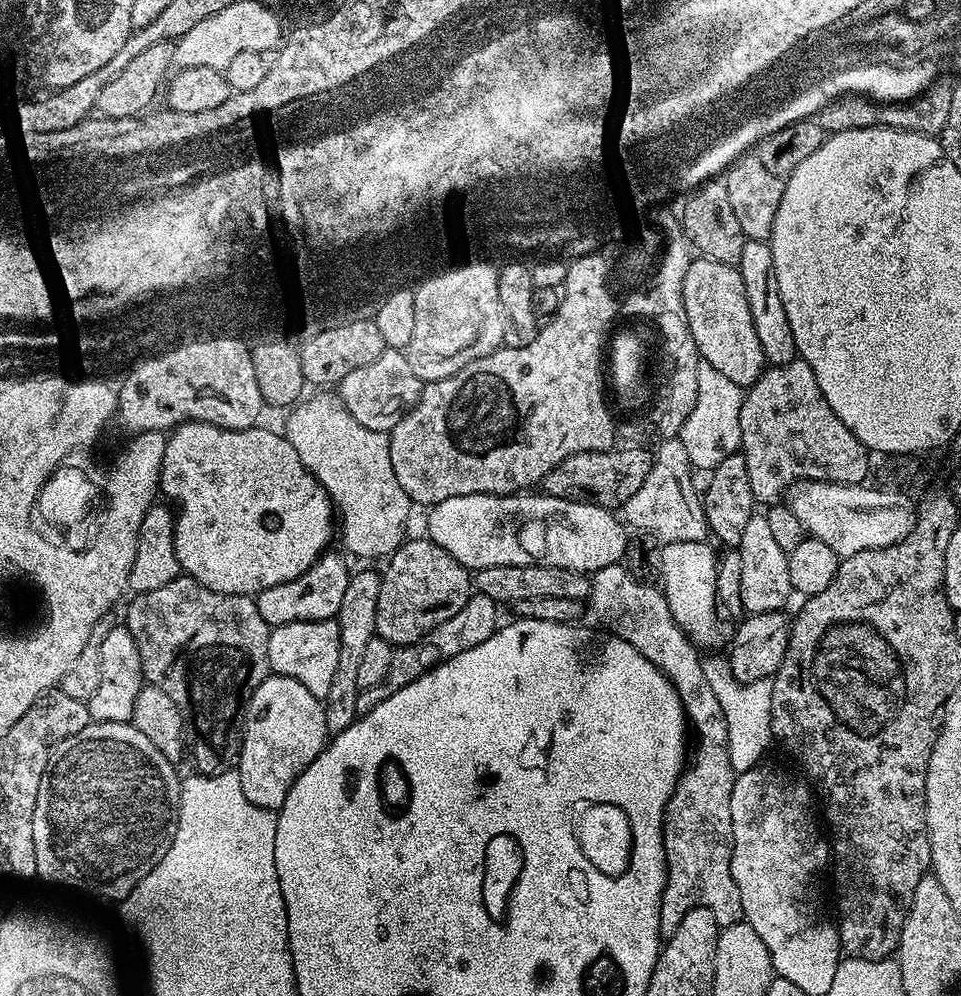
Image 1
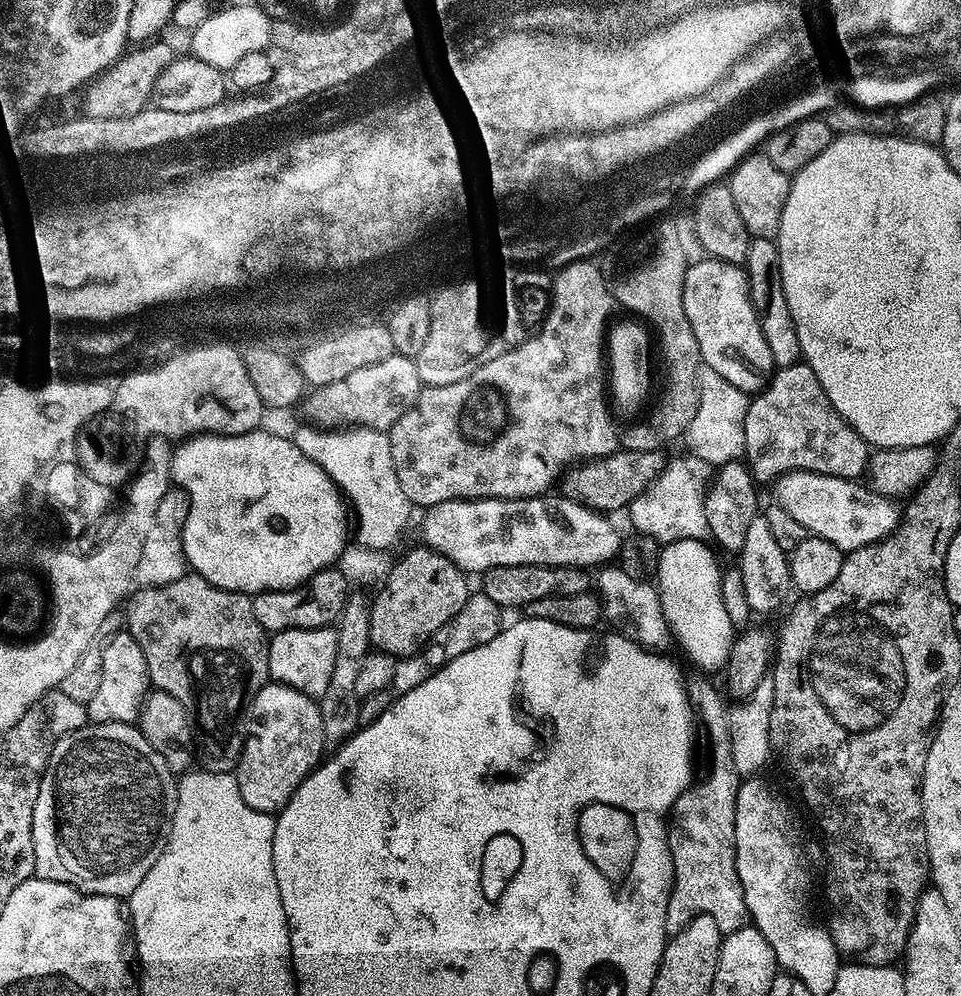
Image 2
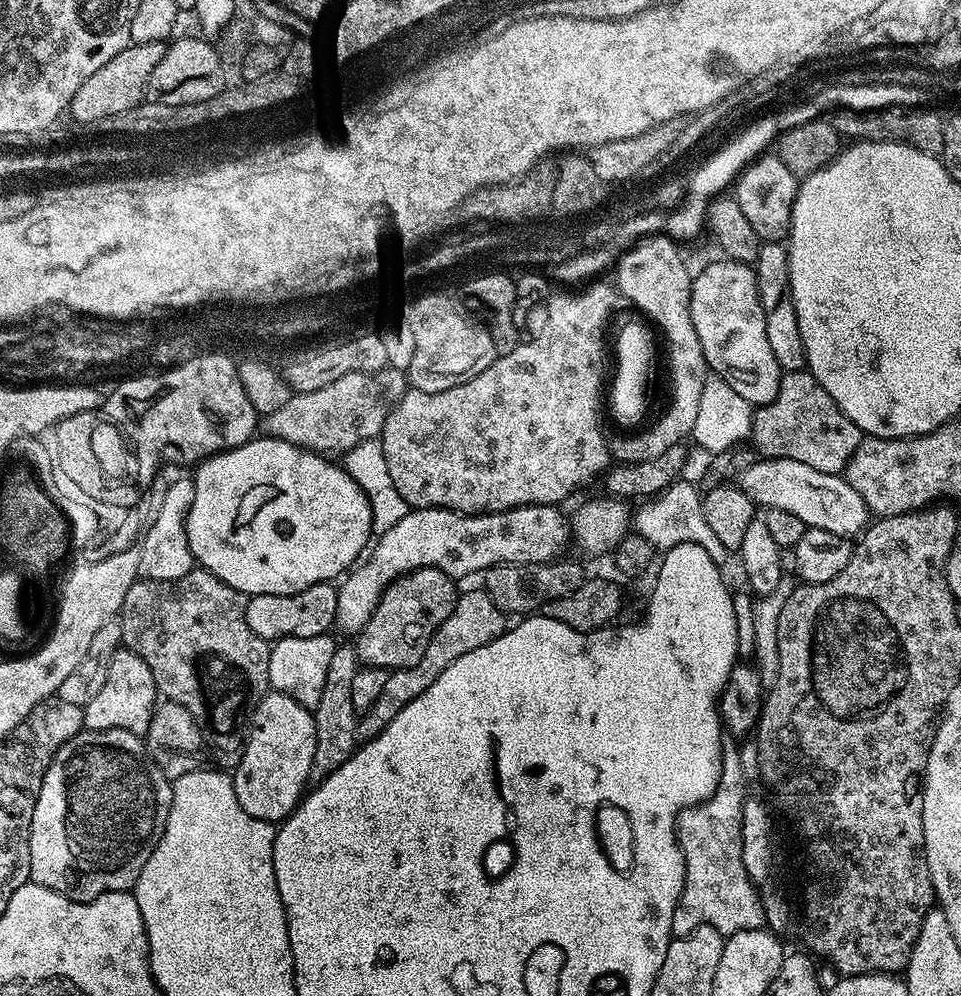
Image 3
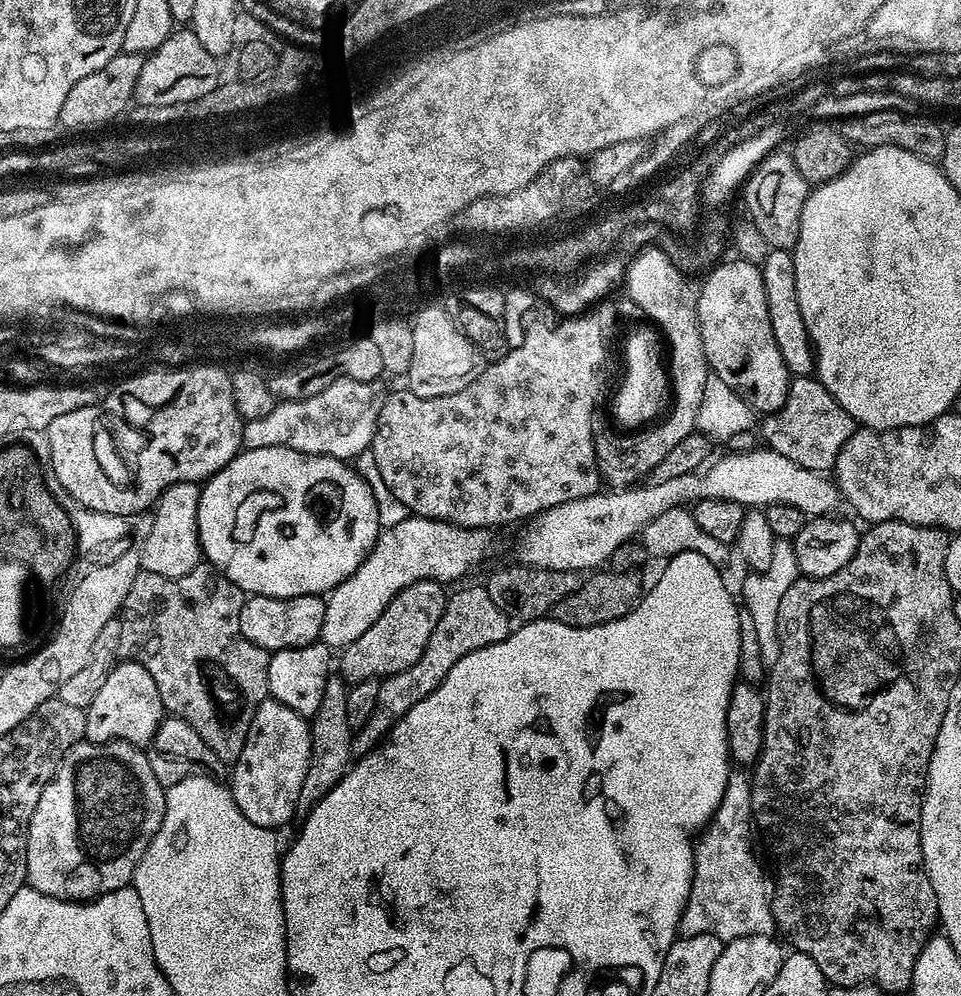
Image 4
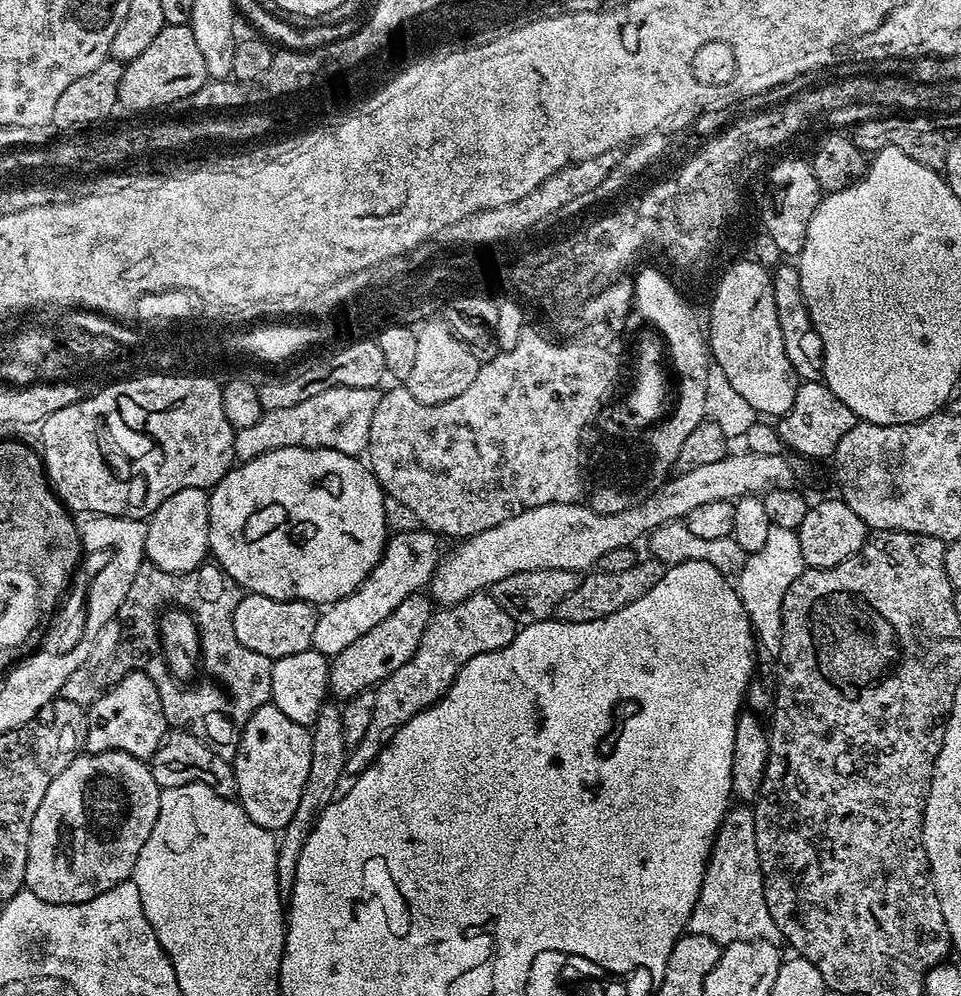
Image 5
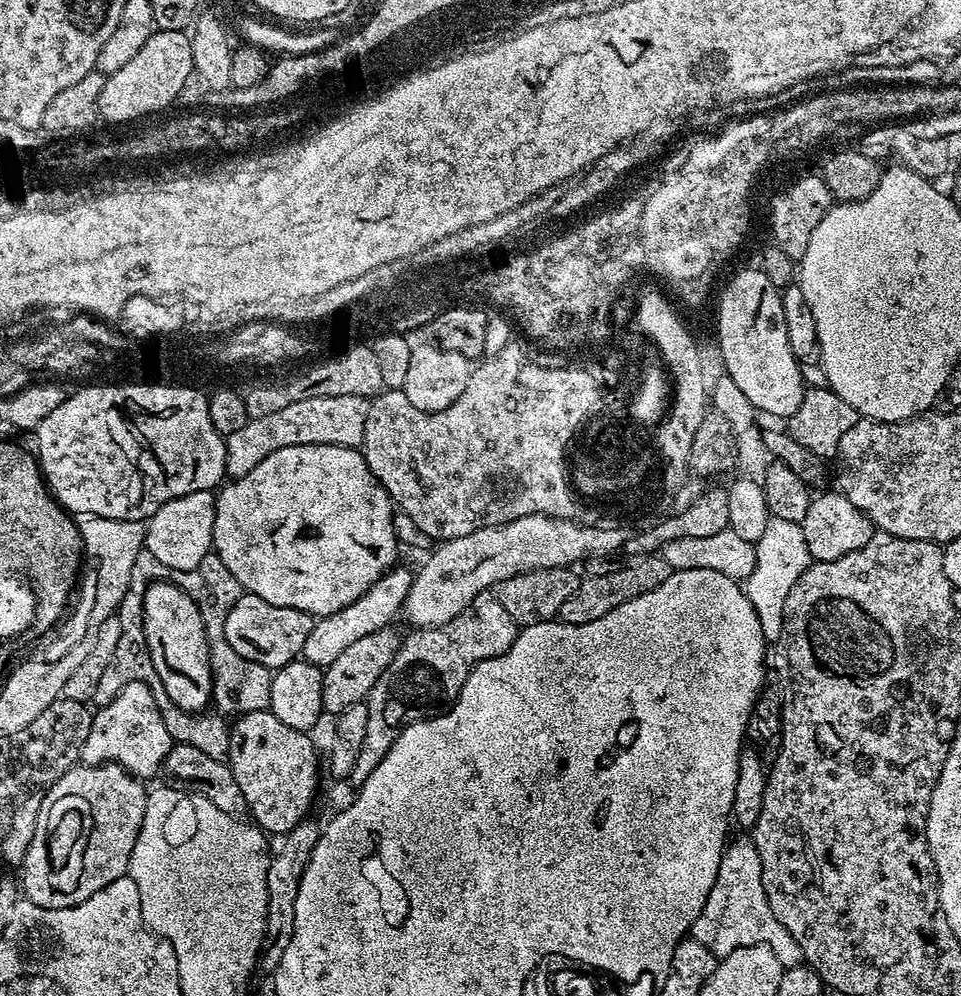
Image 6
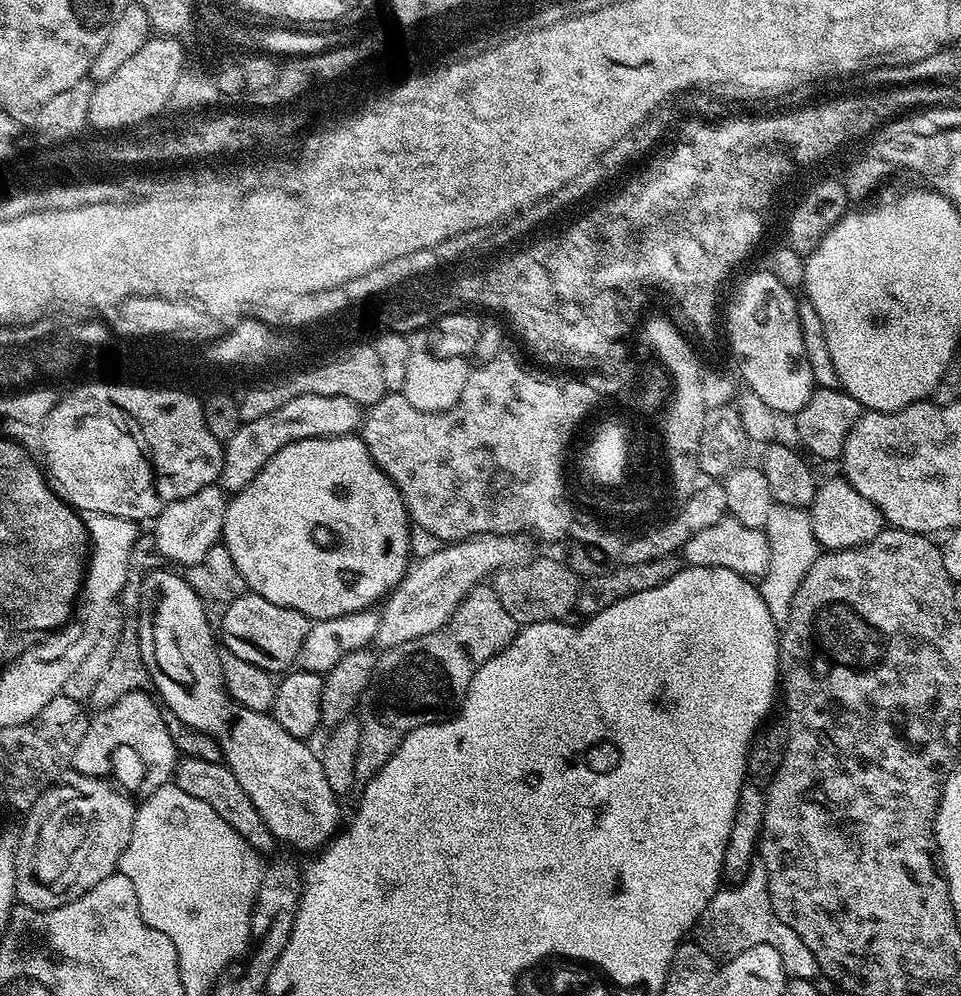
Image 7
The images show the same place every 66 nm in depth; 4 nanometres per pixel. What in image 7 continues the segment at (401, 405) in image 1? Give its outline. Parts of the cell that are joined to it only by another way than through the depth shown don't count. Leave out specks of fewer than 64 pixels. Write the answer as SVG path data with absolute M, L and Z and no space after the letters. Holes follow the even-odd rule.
M306 394L292 396L278 410L270 410L262 418L245 420L238 430L226 441L223 441L224 461L220 471L219 485L225 493L241 492L248 483L286 446L299 440L309 440L319 436L350 436L361 427L361 405L350 402L350 398Z

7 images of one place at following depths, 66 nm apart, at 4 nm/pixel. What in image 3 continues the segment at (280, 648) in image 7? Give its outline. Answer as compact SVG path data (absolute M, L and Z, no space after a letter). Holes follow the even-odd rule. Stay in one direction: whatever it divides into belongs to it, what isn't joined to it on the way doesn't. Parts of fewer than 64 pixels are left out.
M329 582L315 584L298 594L262 594L247 597L244 606L246 626L250 626L250 630L258 634L258 638L269 642L291 636L314 638L325 635L336 620L336 590L337 585Z

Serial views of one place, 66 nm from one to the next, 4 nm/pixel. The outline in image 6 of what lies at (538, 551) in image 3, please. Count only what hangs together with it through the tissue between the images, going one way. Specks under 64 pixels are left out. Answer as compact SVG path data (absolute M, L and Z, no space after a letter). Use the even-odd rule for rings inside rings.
M400 567L389 568L382 578L378 578L378 582L374 582L374 586L370 586L370 590L366 590L362 598L350 602L350 606L329 616L319 617L310 630L310 638L306 638L303 659L309 660L322 670L326 669L330 662L340 657L352 643L366 638L366 634L374 634L374 630L389 627L393 623L392 619L398 616L404 607L404 599L410 590L414 575L413 569Z

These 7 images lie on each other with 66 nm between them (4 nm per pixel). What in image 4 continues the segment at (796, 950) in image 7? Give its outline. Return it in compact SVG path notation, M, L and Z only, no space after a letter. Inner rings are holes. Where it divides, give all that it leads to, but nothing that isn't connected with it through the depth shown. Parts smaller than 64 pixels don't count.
M732 770L728 774L728 785L722 794L718 810L699 833L692 854L692 885L688 901L684 904L684 913L680 915L680 936L693 936L709 932L725 942L746 938L747 936L772 936L777 931L776 919L772 913L770 884L764 881L764 872L756 861L756 852L752 849L754 817L752 814L752 781L744 770Z

